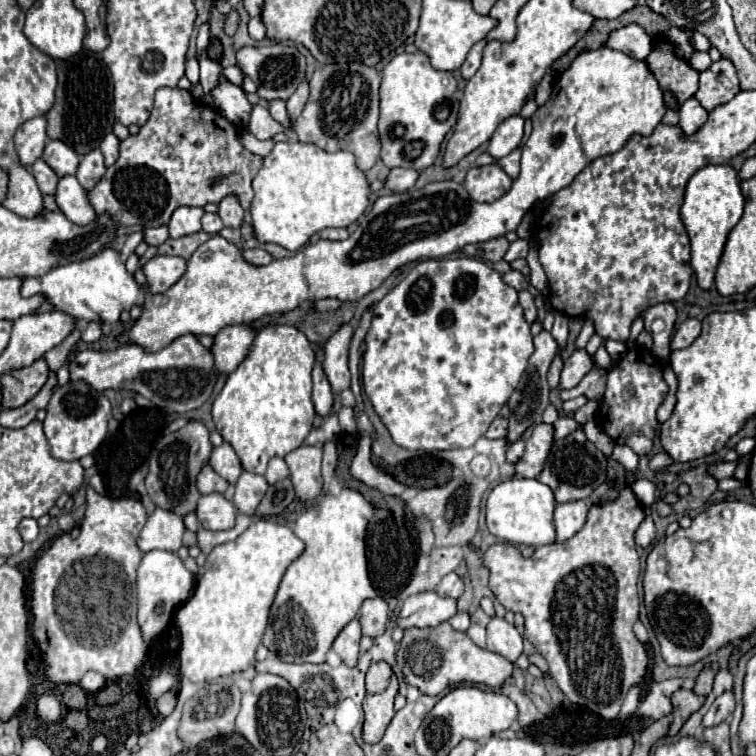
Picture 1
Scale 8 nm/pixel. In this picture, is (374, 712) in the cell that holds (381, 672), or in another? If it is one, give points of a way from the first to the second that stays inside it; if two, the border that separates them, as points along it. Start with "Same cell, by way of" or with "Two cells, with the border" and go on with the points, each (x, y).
Two cells, with the border (368, 694), (380, 694), (381, 692), (384, 692), (387, 689), (387, 686), (389, 686), (390, 679), (394, 674)

